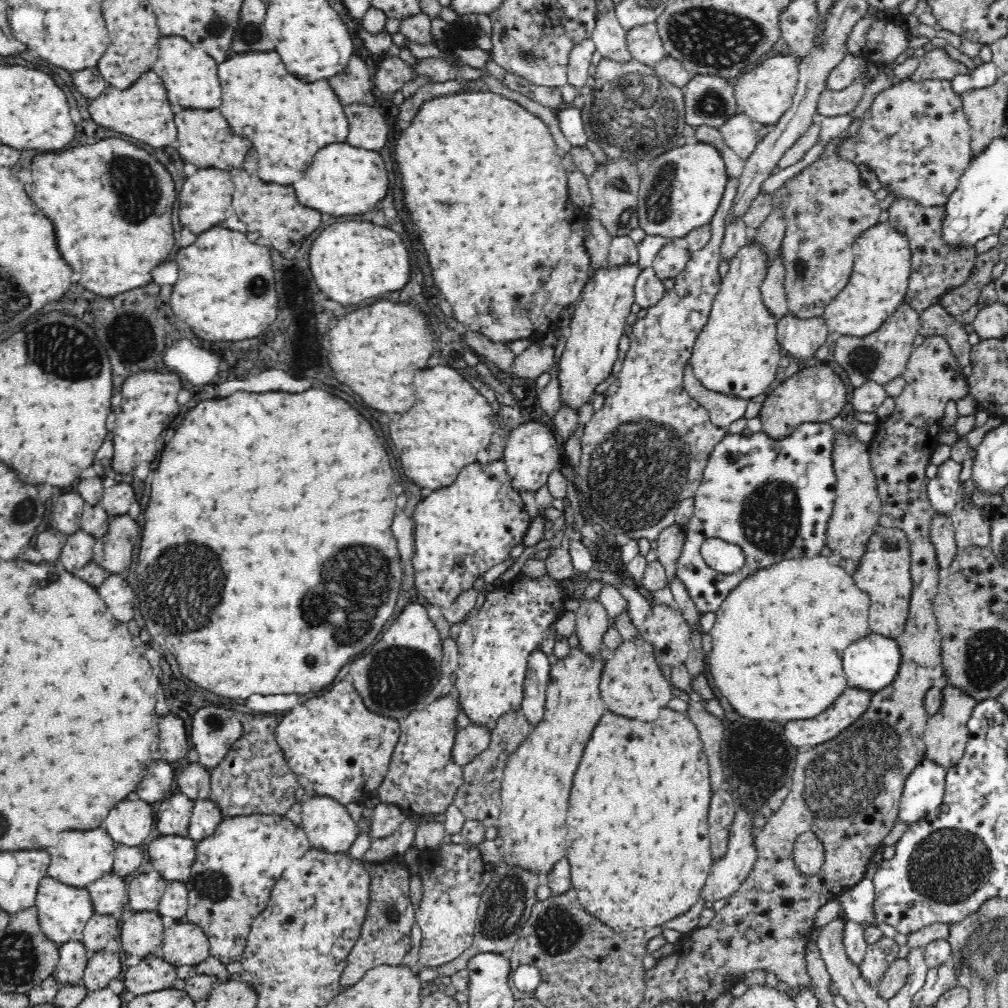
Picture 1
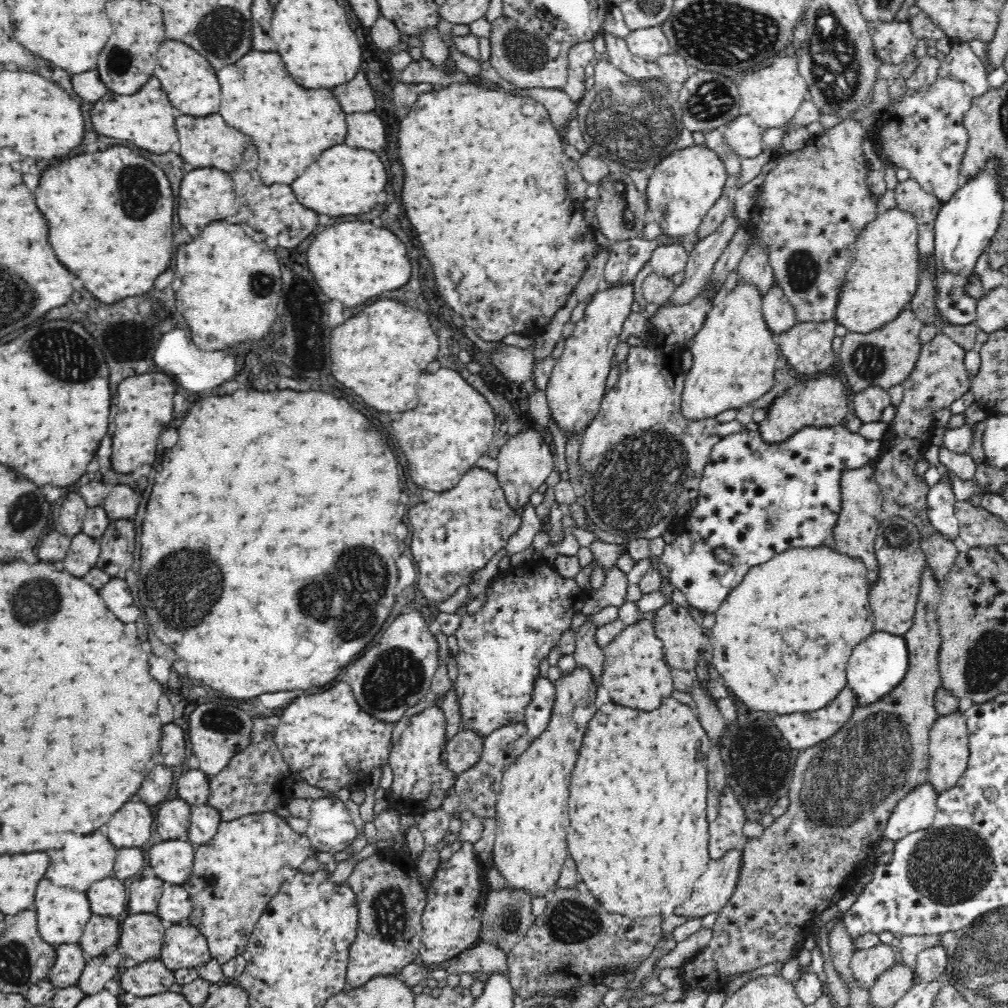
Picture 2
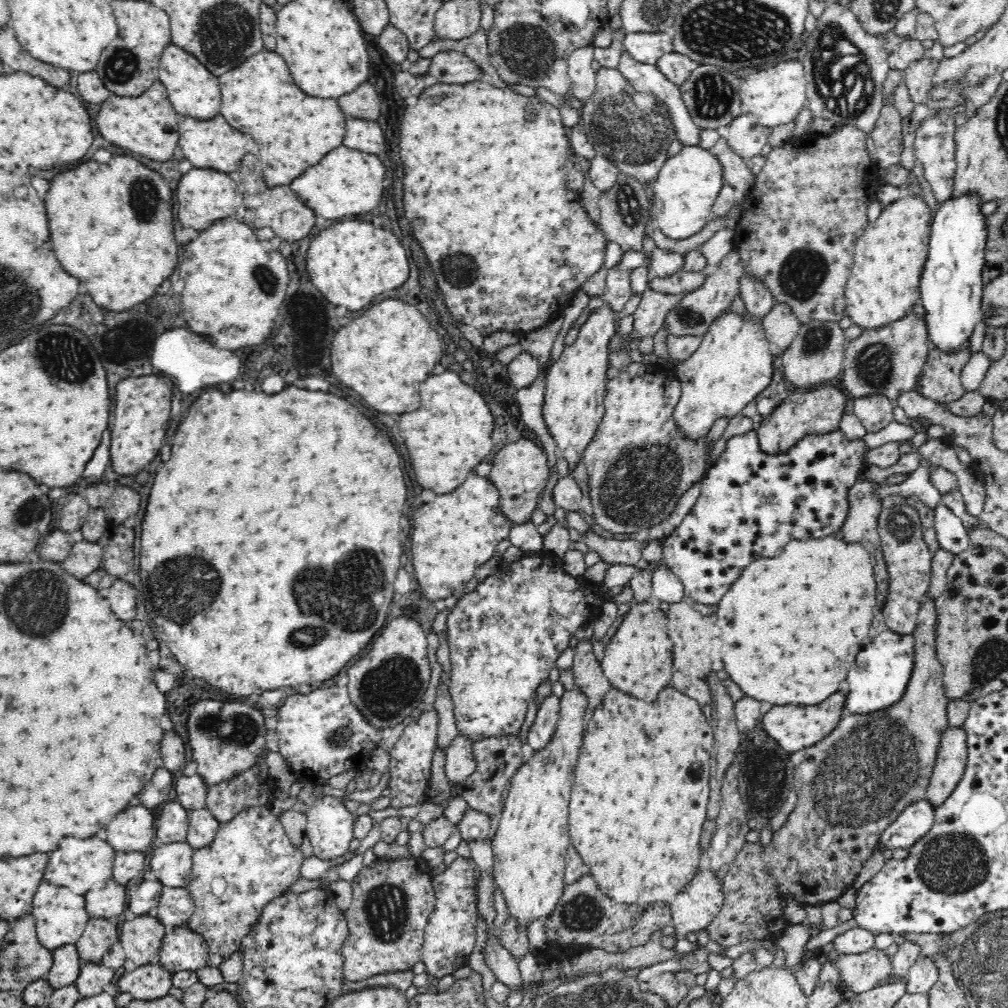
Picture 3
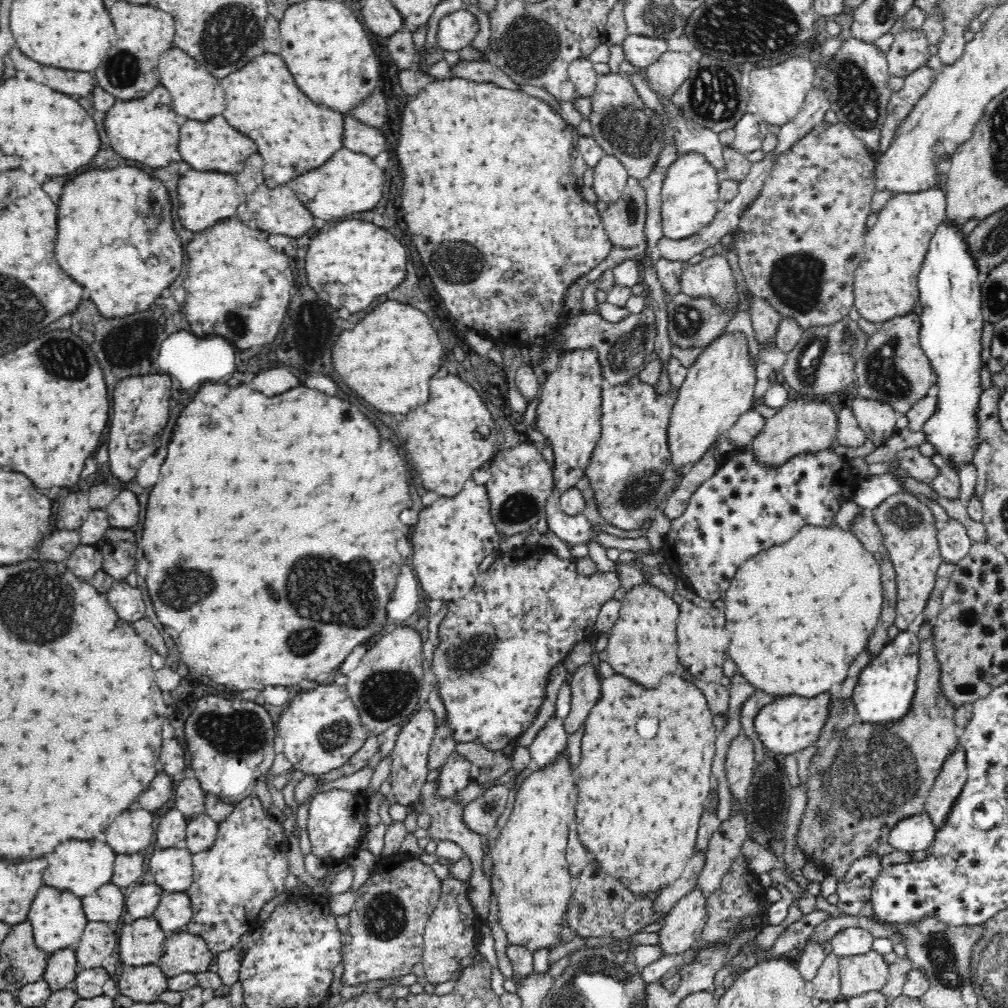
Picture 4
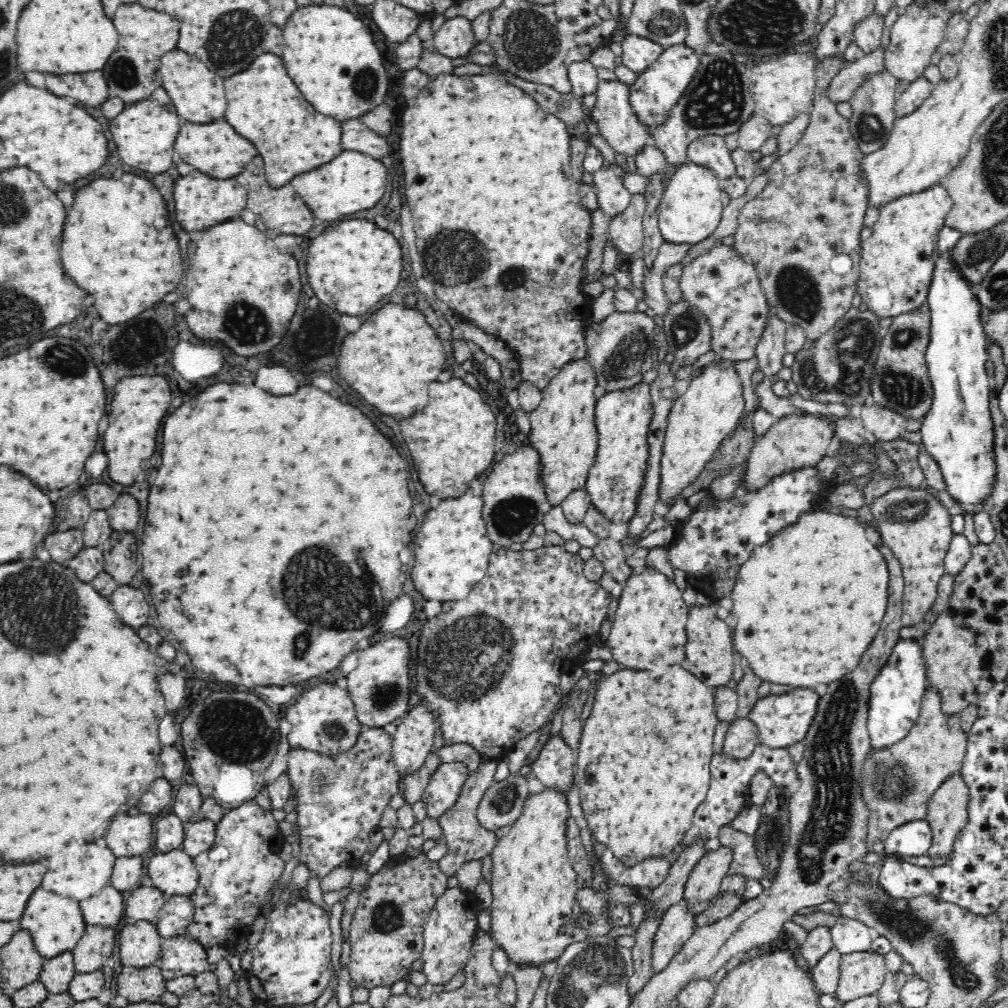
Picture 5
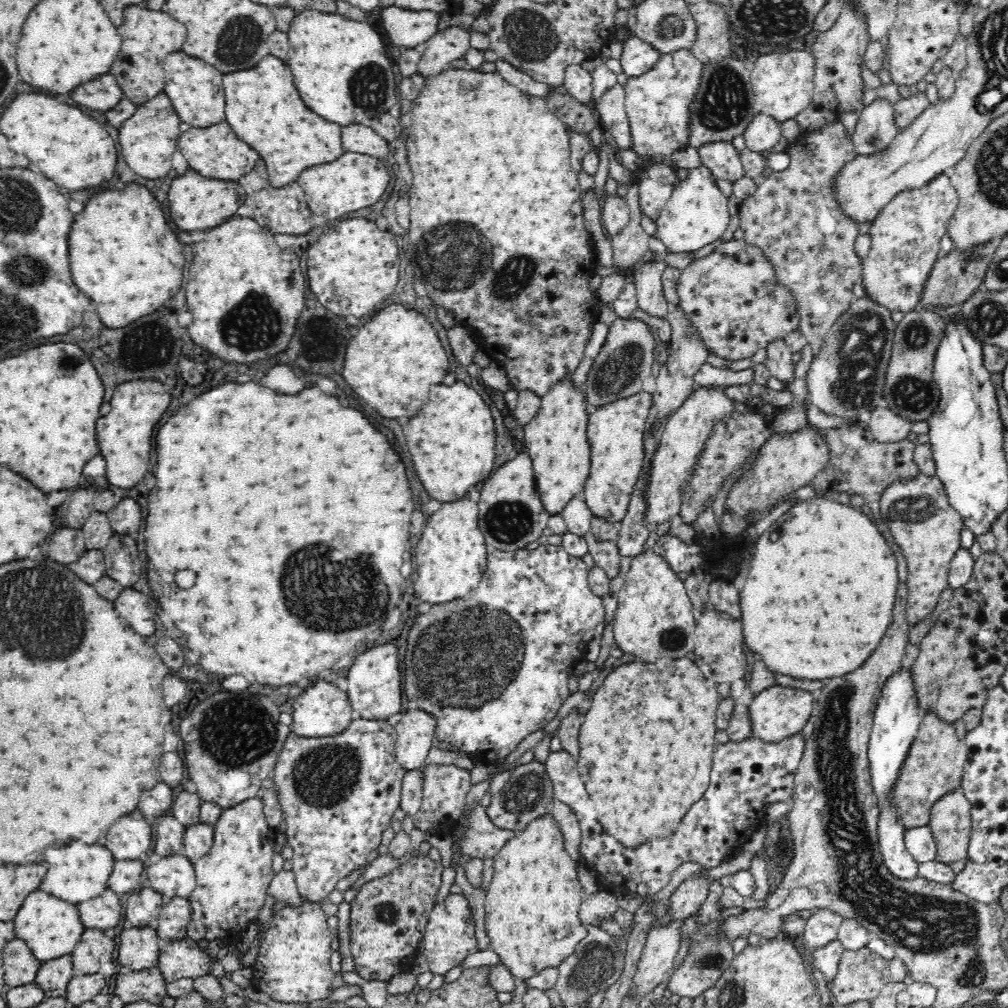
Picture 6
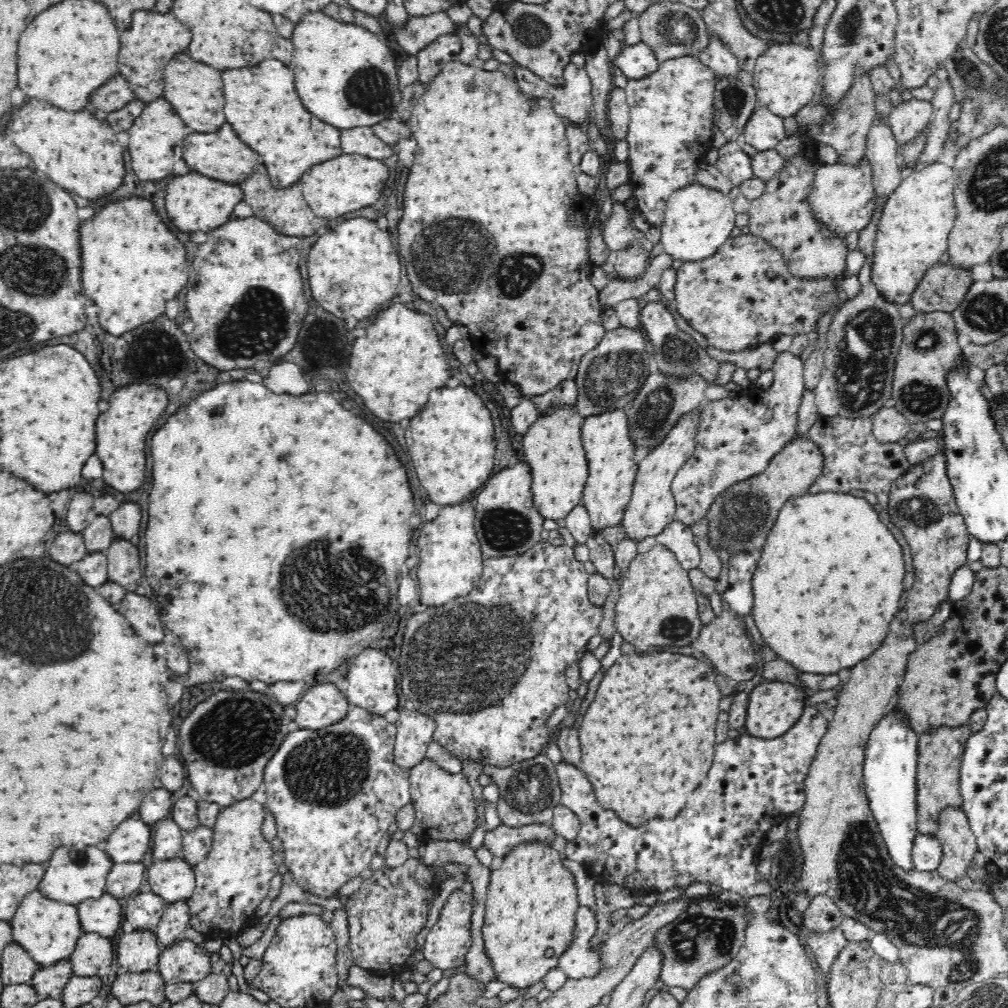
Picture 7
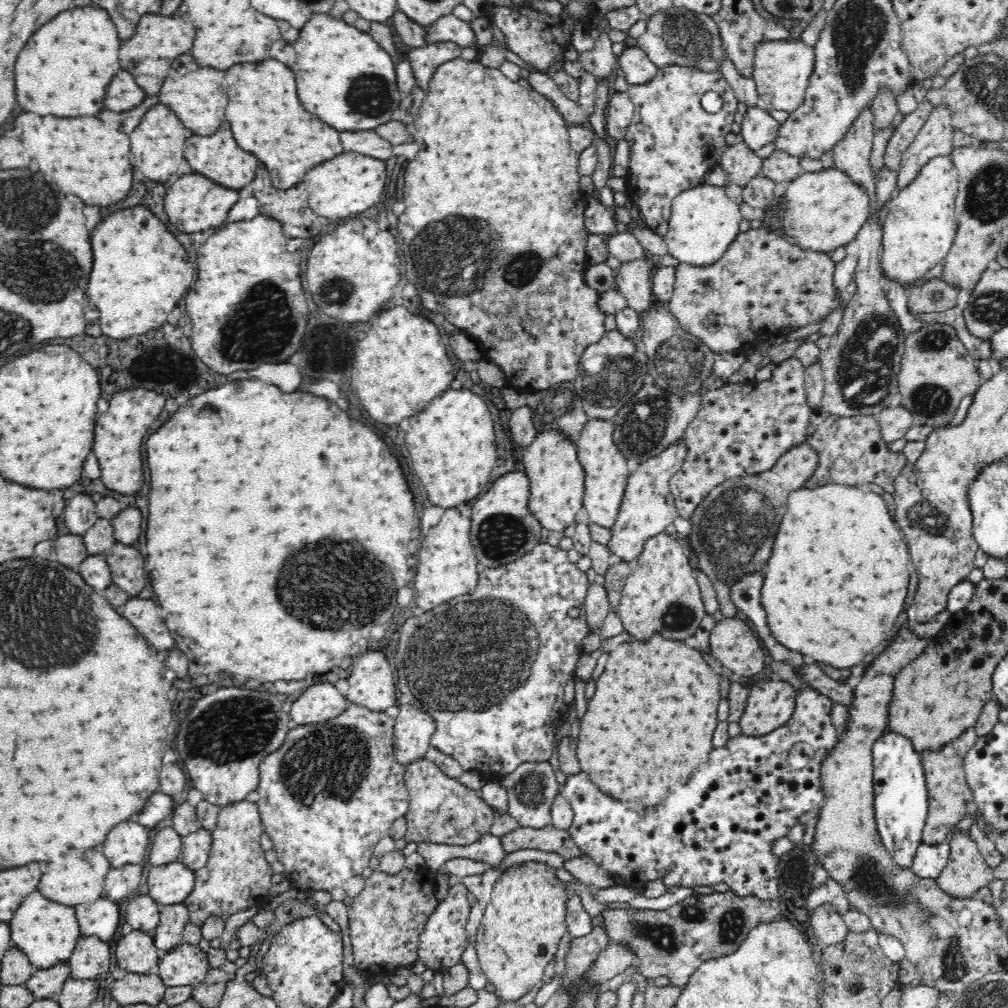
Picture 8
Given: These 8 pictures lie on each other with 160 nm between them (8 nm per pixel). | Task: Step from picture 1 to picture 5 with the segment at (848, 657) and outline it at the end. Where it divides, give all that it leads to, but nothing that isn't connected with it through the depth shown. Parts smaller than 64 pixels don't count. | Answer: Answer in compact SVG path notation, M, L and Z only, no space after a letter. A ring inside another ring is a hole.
M901 640L893 650L881 674L871 685L871 706L868 712L868 730L873 750L882 752L904 740L914 726L923 706L926 669L922 661L922 646L918 642Z

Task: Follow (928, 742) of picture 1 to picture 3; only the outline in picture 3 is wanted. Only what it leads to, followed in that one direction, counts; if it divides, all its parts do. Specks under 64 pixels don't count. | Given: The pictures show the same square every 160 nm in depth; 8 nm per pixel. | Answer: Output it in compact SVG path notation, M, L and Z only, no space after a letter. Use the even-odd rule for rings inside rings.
M950 726L940 742L937 762L926 800L933 809L940 808L963 778L967 766L967 736L962 728Z

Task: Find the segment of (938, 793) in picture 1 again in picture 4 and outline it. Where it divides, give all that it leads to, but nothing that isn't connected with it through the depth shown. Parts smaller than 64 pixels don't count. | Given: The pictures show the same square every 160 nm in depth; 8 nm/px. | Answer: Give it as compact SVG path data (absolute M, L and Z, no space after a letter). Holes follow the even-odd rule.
M925 813L916 814L900 821L890 831L888 842L895 850L922 852L935 846L936 830L932 819Z

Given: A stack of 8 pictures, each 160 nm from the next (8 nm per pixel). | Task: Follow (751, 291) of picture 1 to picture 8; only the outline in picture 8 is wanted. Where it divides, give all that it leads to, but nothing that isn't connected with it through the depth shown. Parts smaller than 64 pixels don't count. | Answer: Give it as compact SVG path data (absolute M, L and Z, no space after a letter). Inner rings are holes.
M682 439L656 455L648 458L627 478L623 499L616 515L616 520L609 528L611 535L607 544L608 550L624 562L636 560L644 541L652 535L671 528L672 521L678 516L671 493L671 478L680 470L685 459L686 448Z

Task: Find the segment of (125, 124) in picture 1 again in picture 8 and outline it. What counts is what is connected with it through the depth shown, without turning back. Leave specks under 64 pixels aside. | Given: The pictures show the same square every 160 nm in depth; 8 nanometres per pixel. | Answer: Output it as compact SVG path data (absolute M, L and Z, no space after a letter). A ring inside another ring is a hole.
M154 106L150 108L138 128L130 134L132 140L132 164L150 180L154 182L166 182L172 174L178 174L178 168L184 160L184 142L192 136L188 128L180 124L176 114L168 110L166 106Z

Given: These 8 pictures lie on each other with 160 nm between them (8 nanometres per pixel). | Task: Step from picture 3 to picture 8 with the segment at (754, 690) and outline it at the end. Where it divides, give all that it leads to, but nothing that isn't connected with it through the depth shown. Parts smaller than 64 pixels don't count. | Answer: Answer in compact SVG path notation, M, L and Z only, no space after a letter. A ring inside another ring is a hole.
M844 483L802 487L788 495L788 512L782 520L776 550L770 558L762 588L768 624L778 642L800 650L810 658L835 668L861 664L866 654L874 654L888 638L890 620L902 612L908 594L908 546L896 526L888 504L876 492L862 492Z

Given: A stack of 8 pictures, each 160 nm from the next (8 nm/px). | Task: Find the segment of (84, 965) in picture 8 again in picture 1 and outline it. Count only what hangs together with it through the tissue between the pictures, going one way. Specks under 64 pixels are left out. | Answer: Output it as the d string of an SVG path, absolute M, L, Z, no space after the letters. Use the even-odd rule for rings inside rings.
M94 914L90 917L81 936L81 941L89 953L102 951L112 938L121 934L117 922L118 917L115 915Z

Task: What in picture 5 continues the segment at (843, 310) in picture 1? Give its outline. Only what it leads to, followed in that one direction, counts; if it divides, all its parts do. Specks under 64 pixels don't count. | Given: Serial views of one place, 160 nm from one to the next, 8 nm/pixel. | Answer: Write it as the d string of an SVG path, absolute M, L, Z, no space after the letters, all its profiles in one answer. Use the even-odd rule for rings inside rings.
M938 183L924 192L897 198L880 208L880 216L872 226L870 238L861 240L860 280L857 283L857 293L861 295L864 308L874 311L880 318L897 317L899 314L918 309L927 299L934 278L936 260L939 258L936 243L938 232L945 226L953 204L947 188Z

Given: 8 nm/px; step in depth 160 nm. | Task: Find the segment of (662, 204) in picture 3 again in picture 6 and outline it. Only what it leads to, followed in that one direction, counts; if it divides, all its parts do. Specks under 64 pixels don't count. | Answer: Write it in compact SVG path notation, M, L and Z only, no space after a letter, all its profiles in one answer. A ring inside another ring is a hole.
M702 165L690 169L690 174L673 190L661 216L654 224L657 227L656 236L664 242L667 253L686 255L722 238L729 222L728 197L716 187L711 170Z

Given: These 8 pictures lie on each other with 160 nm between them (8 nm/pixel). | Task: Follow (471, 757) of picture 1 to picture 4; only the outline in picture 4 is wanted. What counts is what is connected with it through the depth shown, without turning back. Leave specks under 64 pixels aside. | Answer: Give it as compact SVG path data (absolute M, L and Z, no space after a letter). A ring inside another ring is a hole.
M454 752L434 777L438 781L436 796L452 798L456 792L464 790L471 783L471 763Z

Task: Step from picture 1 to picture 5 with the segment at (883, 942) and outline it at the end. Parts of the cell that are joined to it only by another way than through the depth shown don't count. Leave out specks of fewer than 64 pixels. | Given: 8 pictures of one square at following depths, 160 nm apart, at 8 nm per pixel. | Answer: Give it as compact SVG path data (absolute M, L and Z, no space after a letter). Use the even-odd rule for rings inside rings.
M872 950L841 956L835 998L839 1004L876 995L888 978L884 957Z

